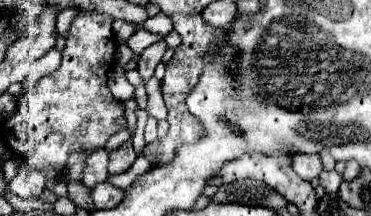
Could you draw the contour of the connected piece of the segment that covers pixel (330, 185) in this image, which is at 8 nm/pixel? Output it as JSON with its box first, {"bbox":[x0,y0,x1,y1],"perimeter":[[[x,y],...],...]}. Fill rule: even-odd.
{"bbox":[319,171,343,193],"perimeter":[[[323,171],[323,173],[319,175],[319,183],[323,185],[323,189],[325,189],[327,193],[337,193],[341,181],[343,181],[343,179],[341,179],[341,175],[339,175],[337,171]]]}

